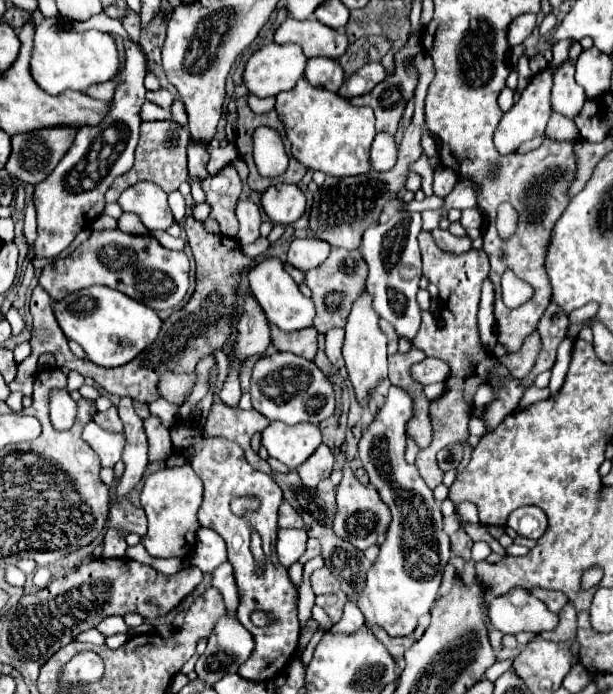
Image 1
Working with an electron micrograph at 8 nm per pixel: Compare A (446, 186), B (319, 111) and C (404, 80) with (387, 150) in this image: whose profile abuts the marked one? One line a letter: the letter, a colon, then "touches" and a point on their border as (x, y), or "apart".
A: apart
B: touches (368, 151)
C: touches (386, 132)

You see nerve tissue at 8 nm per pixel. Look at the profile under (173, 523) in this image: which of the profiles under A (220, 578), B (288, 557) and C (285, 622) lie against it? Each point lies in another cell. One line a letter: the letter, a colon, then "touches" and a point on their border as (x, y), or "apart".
A: apart
B: apart
C: touches (202, 492)

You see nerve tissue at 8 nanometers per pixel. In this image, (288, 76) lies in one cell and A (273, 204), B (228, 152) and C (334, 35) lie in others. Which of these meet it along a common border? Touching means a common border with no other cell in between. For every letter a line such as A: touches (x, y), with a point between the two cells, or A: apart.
A: apart
B: apart
C: touches (293, 42)

